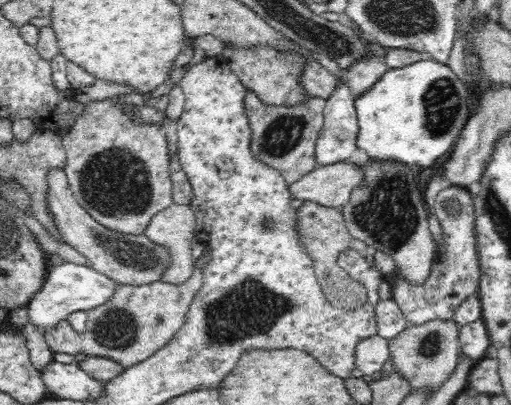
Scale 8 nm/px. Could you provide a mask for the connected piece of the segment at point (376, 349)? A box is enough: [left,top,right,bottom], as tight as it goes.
[355,335,388,374]

